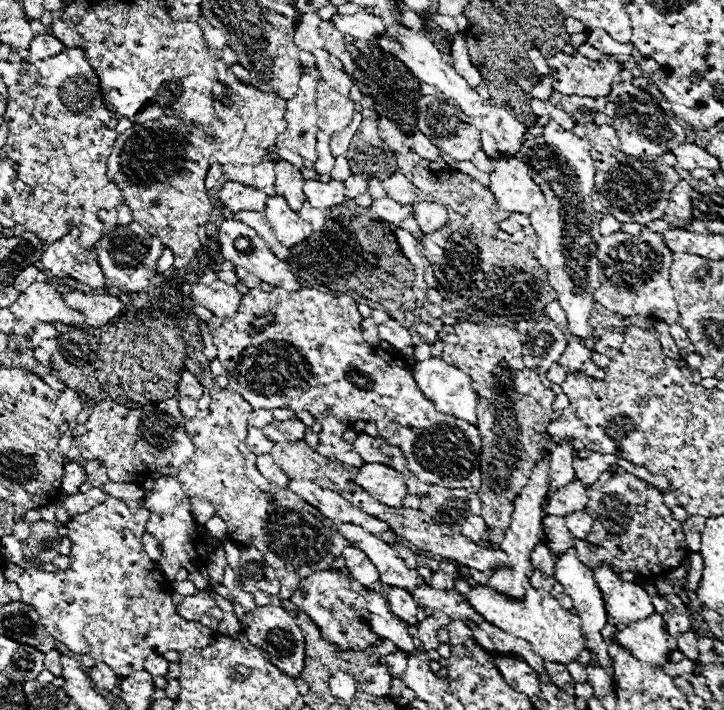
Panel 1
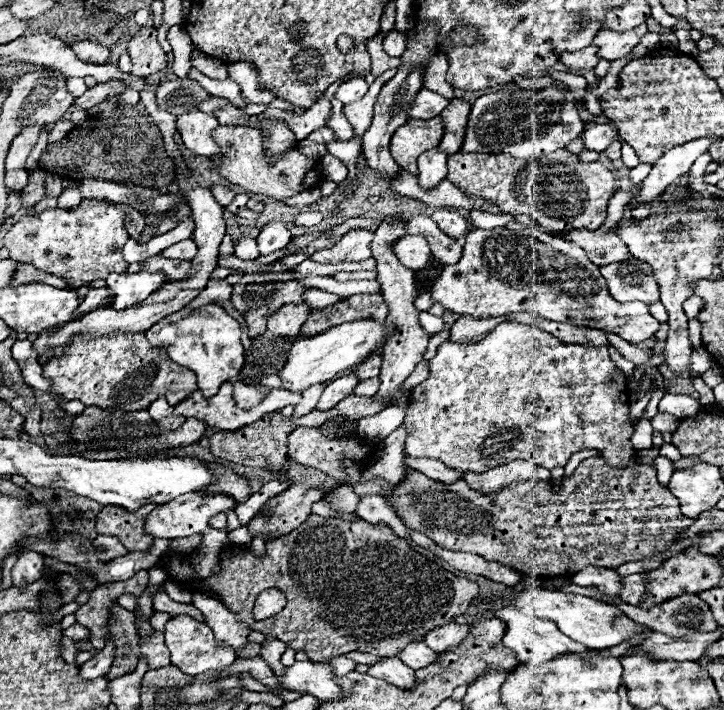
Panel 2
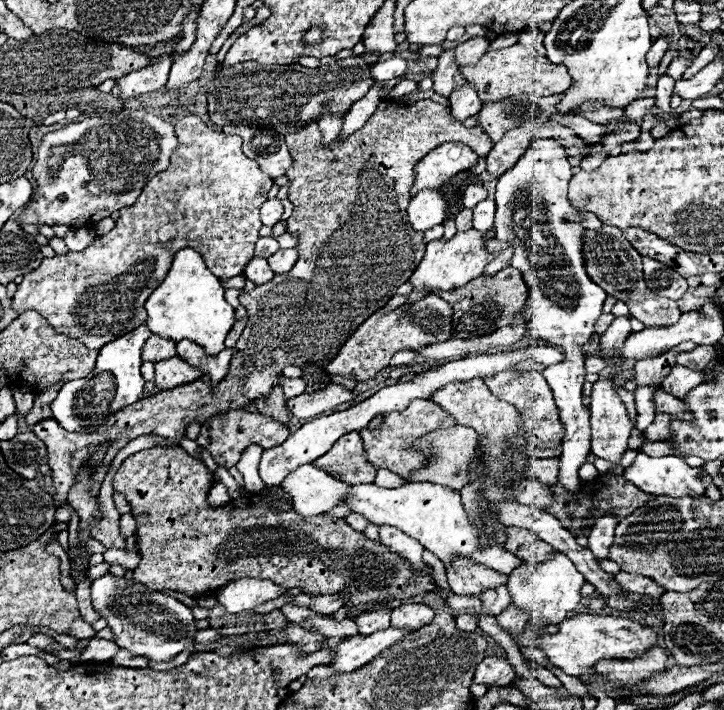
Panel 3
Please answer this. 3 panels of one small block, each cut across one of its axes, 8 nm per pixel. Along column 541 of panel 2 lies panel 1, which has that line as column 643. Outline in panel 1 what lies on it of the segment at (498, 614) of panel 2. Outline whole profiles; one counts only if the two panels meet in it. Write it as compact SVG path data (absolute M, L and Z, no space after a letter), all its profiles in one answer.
M654 612L646 620L630 622L626 628L614 632L614 642L626 648L632 656L642 660L642 664L664 666L668 662L668 644L664 618Z

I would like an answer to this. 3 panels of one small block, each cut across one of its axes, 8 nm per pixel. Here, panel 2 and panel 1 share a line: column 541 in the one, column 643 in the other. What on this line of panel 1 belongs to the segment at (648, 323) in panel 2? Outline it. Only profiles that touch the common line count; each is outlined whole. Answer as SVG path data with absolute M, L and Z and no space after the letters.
M648 228L642 230L638 236L632 236L628 232L612 232L598 240L596 256L598 260L602 260L604 274L608 278L602 280L602 286L592 294L596 302L622 316L642 314L646 318L662 320L668 326L674 326L674 342L678 348L692 348L686 332L676 326L680 314L676 310L676 300L668 282L672 252L668 250L658 232L652 232Z

